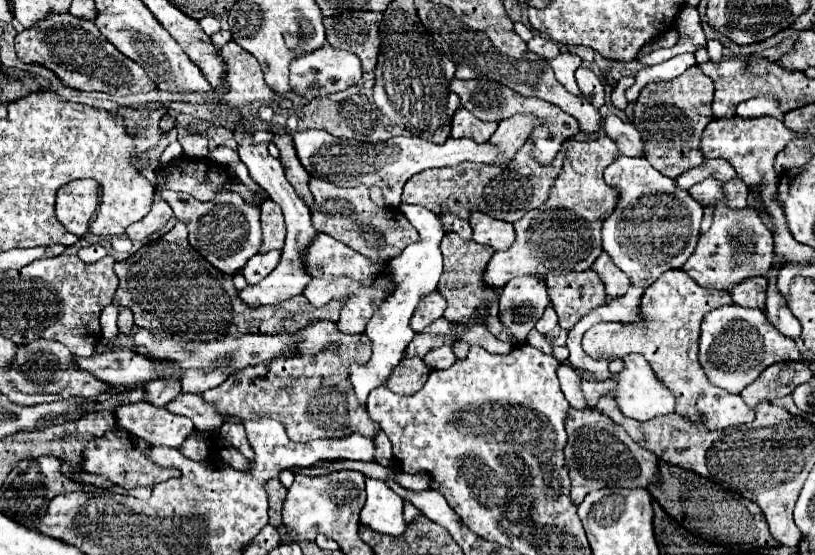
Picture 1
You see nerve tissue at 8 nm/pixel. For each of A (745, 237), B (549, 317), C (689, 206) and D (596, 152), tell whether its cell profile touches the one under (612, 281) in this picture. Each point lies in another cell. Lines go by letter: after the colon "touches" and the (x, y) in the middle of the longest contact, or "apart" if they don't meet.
A: apart
B: apart
C: touches (619, 269)
D: touches (595, 259)

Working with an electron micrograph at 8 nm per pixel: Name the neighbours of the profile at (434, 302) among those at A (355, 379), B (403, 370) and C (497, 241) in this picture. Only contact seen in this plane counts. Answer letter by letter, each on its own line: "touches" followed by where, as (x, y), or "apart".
A: touches (415, 310)
B: apart
C: apart

